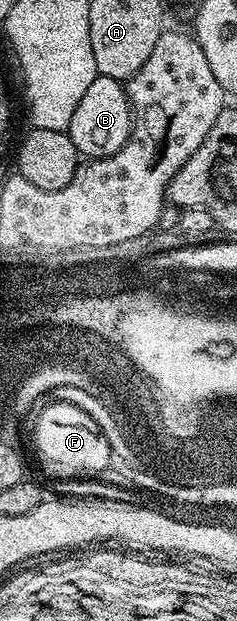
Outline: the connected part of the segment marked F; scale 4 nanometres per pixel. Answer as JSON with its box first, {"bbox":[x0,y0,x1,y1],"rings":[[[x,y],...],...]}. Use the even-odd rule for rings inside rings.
{"bbox":[33,401,111,474],"rings":[[[51,401],[37,411],[33,422],[34,446],[48,465],[66,474],[98,474],[101,470],[111,469],[110,446],[105,432],[88,412],[82,411],[76,404]]]}

